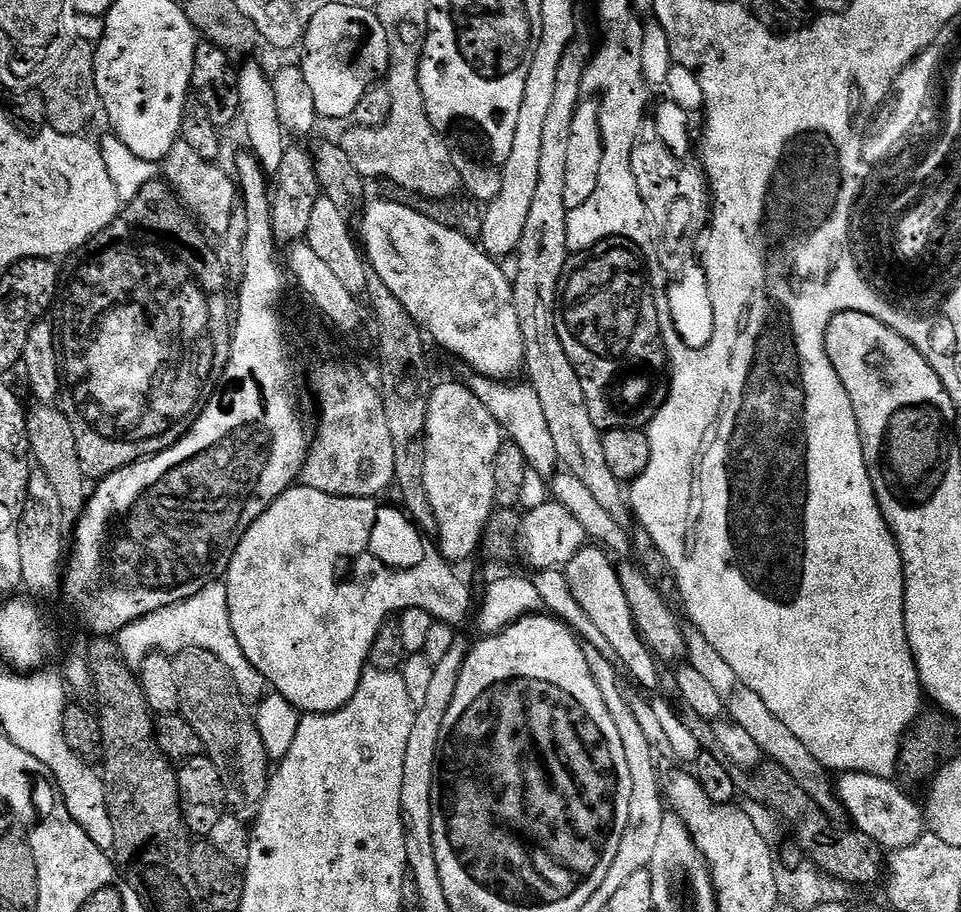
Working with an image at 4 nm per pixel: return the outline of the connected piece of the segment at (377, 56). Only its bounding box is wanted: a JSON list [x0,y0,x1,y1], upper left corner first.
[298,4,390,120]

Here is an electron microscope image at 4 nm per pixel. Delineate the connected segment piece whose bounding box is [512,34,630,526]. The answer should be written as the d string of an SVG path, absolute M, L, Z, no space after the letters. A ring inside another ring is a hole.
M583 34L577 35L562 54L558 78L555 81L554 103L546 117L542 133L542 151L538 166L538 186L534 189L534 202L526 217L526 230L522 230L522 242L514 253L516 279L512 281L512 301L518 310L518 322L522 326L524 360L527 381L542 402L554 446L558 450L560 464L582 480L583 485L594 494L602 510L614 518L619 525L630 520L630 500L622 489L622 482L610 474L606 466L606 454L602 450L604 441L601 429L590 422L590 410L582 394L582 382L566 358L566 350L558 338L558 293L560 279L569 258L566 242L566 222L570 209L566 206L566 153L570 151L570 126L574 126L576 108L585 95L584 75L594 55L594 44Z

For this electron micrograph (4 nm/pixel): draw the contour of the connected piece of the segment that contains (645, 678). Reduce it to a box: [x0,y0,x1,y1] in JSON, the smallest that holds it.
[562,546,661,687]

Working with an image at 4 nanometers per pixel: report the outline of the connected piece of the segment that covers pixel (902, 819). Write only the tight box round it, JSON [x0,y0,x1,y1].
[835,772,926,851]

